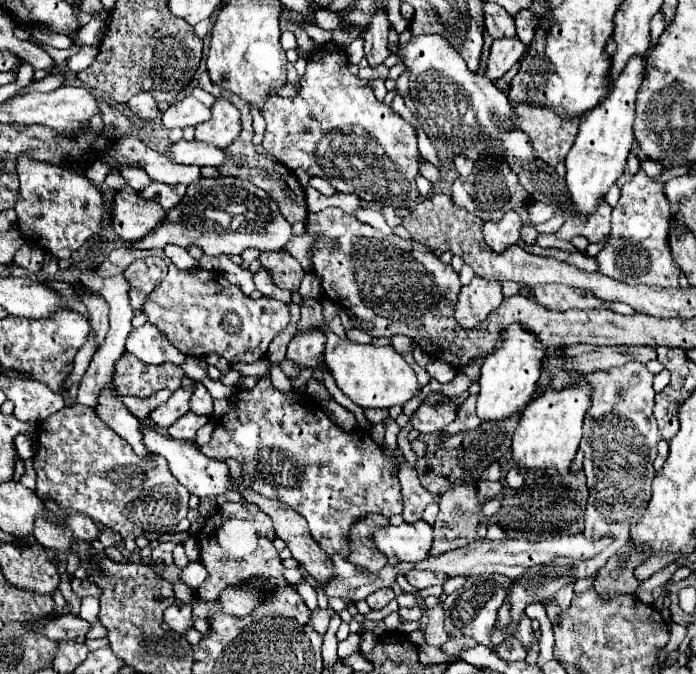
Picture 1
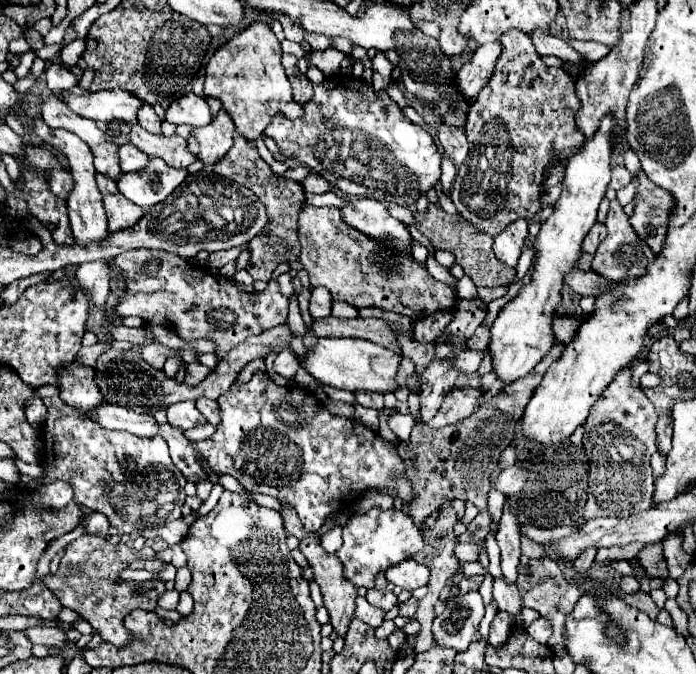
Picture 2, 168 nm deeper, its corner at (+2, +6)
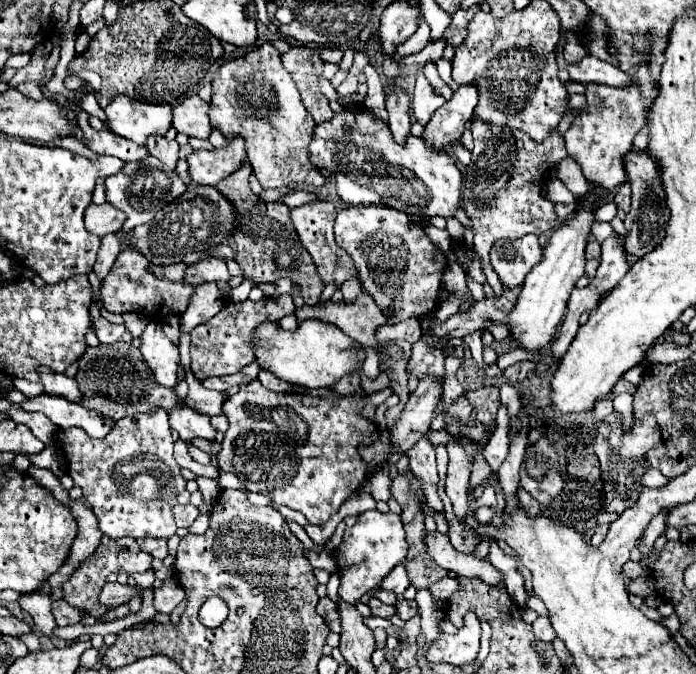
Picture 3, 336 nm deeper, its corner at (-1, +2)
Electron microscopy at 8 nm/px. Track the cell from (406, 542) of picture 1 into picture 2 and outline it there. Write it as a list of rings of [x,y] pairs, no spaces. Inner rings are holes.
[[[370,509],[368,513],[358,513],[350,517],[350,521],[344,525],[342,533],[344,545],[336,553],[336,557],[344,563],[346,577],[356,585],[356,587],[366,587],[370,589],[374,583],[374,577],[380,571],[390,569],[392,565],[410,559],[424,547],[424,535],[422,529],[410,519],[410,515],[402,511],[376,511]]]

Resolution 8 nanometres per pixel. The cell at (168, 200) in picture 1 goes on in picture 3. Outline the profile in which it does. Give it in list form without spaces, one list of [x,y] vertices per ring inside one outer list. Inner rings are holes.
[[[147,155],[145,159],[139,159],[139,161],[125,163],[119,173],[105,179],[107,203],[111,203],[113,207],[121,209],[127,215],[127,221],[123,223],[123,229],[121,229],[121,233],[125,233],[125,235],[131,233],[137,225],[151,221],[161,207],[165,207],[167,203],[177,199],[185,189],[187,189],[187,185],[177,175],[171,175],[171,171],[167,171],[151,155]]]

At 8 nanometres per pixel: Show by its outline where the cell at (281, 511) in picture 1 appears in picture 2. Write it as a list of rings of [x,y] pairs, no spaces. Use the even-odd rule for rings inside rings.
[[[282,501],[280,515],[282,515],[282,519],[284,519],[284,529],[286,529],[286,533],[298,537],[298,541],[300,541],[300,547],[298,547],[298,549],[300,549],[302,555],[308,559],[310,569],[312,569],[312,573],[314,573],[314,579],[316,579],[316,583],[318,583],[320,589],[322,589],[324,607],[326,607],[328,613],[330,613],[330,623],[332,623],[332,627],[338,631],[338,635],[346,635],[346,629],[348,629],[348,625],[350,625],[350,621],[352,621],[352,615],[354,615],[354,609],[356,609],[356,605],[354,605],[354,599],[356,599],[356,585],[352,585],[352,583],[344,577],[344,565],[340,563],[340,559],[336,559],[336,555],[330,555],[330,553],[326,553],[326,551],[320,547],[320,533],[310,533],[310,531],[304,529],[304,525],[300,523],[300,519],[298,519],[298,515],[296,515],[296,511],[294,511],[292,505],[288,505],[286,501]]]

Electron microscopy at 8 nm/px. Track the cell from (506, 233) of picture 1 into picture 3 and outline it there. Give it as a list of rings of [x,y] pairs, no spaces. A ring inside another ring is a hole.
[[[525,235],[517,241],[497,241],[489,255],[501,283],[509,289],[515,289],[523,285],[527,273],[539,263],[539,259],[543,259],[543,249],[535,235]]]

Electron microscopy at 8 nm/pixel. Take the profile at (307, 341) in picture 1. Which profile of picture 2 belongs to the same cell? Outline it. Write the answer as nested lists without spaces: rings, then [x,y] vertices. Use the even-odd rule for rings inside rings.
[[[284,347],[274,359],[274,371],[284,375],[284,377],[288,377],[288,379],[292,379],[298,369],[300,369],[300,365],[298,365],[298,361],[294,357],[294,349],[292,347]]]

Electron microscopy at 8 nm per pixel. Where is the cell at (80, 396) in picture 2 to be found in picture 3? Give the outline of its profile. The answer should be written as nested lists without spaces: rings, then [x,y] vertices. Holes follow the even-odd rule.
[[[39,367],[37,369],[43,389],[47,393],[57,393],[61,397],[65,397],[67,401],[79,401],[79,387],[75,387],[75,379],[63,375],[63,373],[55,373],[49,367]]]

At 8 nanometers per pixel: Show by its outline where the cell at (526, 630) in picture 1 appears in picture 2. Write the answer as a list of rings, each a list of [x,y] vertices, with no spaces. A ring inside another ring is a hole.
[[[494,579],[494,599],[498,601],[498,609],[506,611],[510,615],[520,615],[524,609],[522,597],[516,587],[508,587],[504,579]]]

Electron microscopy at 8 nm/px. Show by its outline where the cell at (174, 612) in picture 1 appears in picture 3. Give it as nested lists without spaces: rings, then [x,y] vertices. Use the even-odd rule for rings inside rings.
[[[171,577],[171,579],[165,579],[159,589],[155,589],[153,605],[159,613],[171,613],[183,599],[185,599],[183,587],[179,587],[177,579]]]

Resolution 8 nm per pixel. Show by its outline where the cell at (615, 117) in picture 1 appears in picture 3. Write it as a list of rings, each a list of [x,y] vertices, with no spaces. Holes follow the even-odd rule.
[[[595,201],[581,203],[579,211],[563,227],[553,231],[549,245],[543,249],[543,261],[533,267],[525,279],[517,307],[509,315],[509,331],[515,337],[515,343],[527,351],[539,351],[549,345],[557,325],[563,321],[573,285],[583,275],[583,247],[593,225],[595,205]]]

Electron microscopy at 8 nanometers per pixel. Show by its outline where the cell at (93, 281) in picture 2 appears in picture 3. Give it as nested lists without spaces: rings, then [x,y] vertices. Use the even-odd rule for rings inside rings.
[[[115,233],[101,237],[101,249],[99,249],[99,255],[97,255],[97,263],[93,267],[93,271],[97,273],[99,279],[107,277],[107,271],[113,267],[113,261],[119,255],[119,251],[121,251],[121,241]]]

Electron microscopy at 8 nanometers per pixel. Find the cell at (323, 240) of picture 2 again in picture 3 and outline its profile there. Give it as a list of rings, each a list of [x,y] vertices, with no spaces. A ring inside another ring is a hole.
[[[313,201],[313,203],[305,203],[301,207],[291,209],[293,227],[295,227],[303,247],[313,257],[313,263],[315,263],[315,267],[319,271],[319,277],[323,279],[325,285],[331,283],[331,281],[341,285],[345,279],[355,277],[355,265],[351,263],[349,255],[335,243],[335,237],[333,237],[333,219],[335,217],[337,217],[337,209],[329,201]]]

